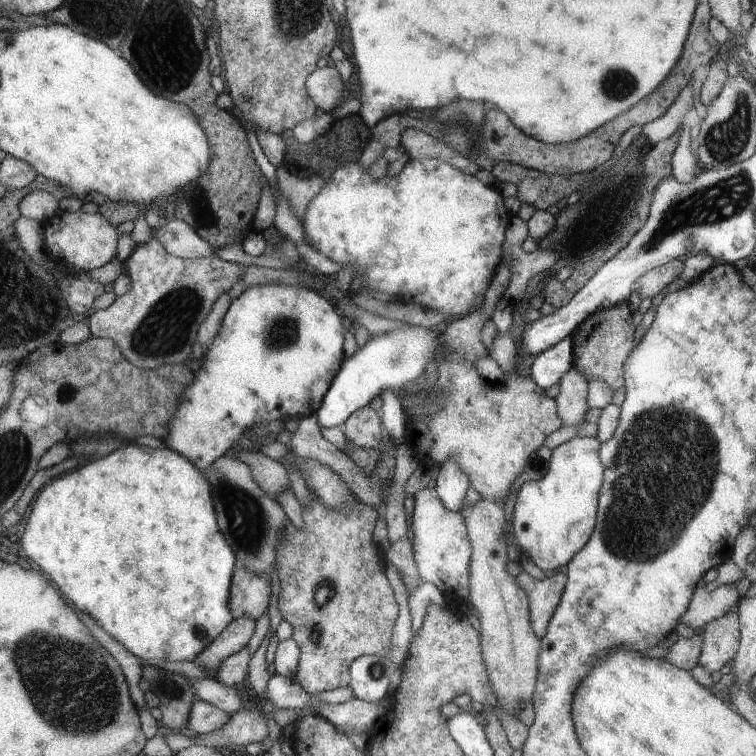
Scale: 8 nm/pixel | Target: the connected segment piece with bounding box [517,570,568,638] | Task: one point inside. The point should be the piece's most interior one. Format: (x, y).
(545, 594)

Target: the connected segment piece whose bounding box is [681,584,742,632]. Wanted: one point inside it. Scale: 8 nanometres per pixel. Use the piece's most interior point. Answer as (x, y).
(710, 603)

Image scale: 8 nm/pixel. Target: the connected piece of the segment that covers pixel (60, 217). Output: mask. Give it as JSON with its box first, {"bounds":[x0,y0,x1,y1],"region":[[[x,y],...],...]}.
{"bounds":[44,211,118,272],"region":[[[60,211],[44,223],[45,227],[45,252],[54,262],[62,263],[74,269],[90,272],[106,262],[116,258],[116,244],[118,232],[116,226],[110,224],[100,213],[85,213]]]}

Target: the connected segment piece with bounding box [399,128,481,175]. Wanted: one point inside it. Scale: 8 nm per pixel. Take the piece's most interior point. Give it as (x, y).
(419, 144)

